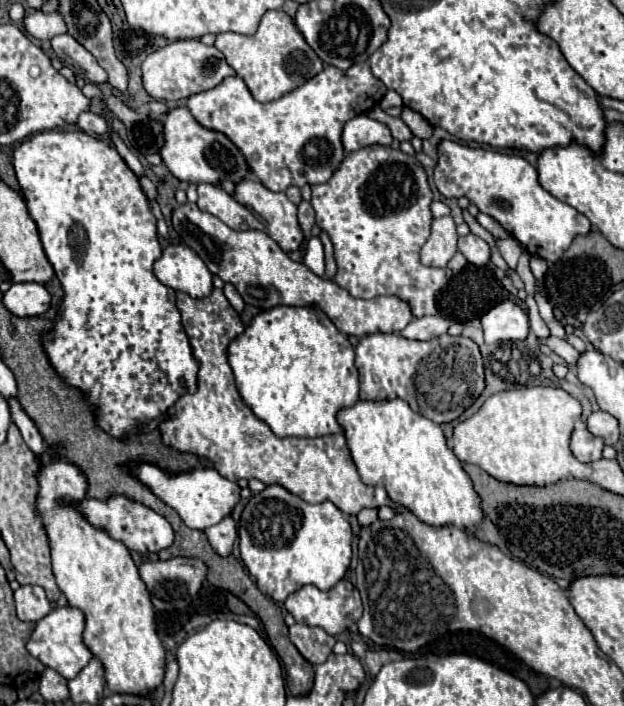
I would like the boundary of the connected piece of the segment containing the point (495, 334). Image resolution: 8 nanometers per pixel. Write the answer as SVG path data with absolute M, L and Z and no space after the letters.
M506 300L482 316L482 328L484 340L488 344L504 340L526 340L530 332L530 320L520 306Z

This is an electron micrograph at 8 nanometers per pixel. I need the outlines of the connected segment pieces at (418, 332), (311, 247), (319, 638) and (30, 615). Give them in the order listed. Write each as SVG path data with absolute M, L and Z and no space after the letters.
M424 316L424 318L414 318L404 330L398 334L410 340L432 340L442 334L446 334L450 322L442 316Z
M312 238L308 242L308 250L304 254L304 264L318 276L324 276L324 252L322 242L318 238Z
M294 624L290 628L290 640L298 648L298 652L310 662L310 664L322 664L332 654L334 638L326 634L322 628L310 628L306 624Z
M20 586L14 592L18 618L26 622L38 622L50 612L50 602L40 586Z

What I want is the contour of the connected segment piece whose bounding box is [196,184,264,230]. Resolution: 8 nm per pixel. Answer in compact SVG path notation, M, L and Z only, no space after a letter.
M198 184L198 208L214 214L234 230L264 230L248 208L238 204L230 194L212 184Z

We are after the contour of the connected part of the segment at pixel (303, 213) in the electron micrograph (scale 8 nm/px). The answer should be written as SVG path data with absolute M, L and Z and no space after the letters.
M304 200L300 202L300 206L298 206L298 220L300 220L300 226L304 230L304 238L308 242L312 237L311 230L312 226L314 226L314 208L312 208L310 202L304 202Z

